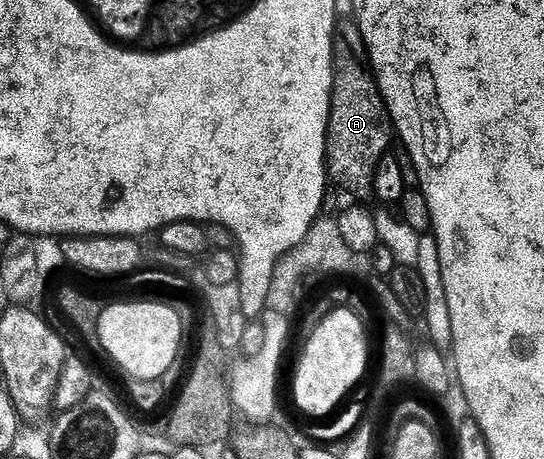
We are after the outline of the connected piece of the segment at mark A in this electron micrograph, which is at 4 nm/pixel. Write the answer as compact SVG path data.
M341 21L336 36L336 80L332 85L332 115L328 121L328 176L348 194L357 194L357 199L369 197L372 194L372 185L376 176L376 165L389 153L388 146L394 142L394 127L392 115L388 112L388 104L380 95L380 86L371 73L366 72L365 63L361 55L365 53L364 39L355 25Z

